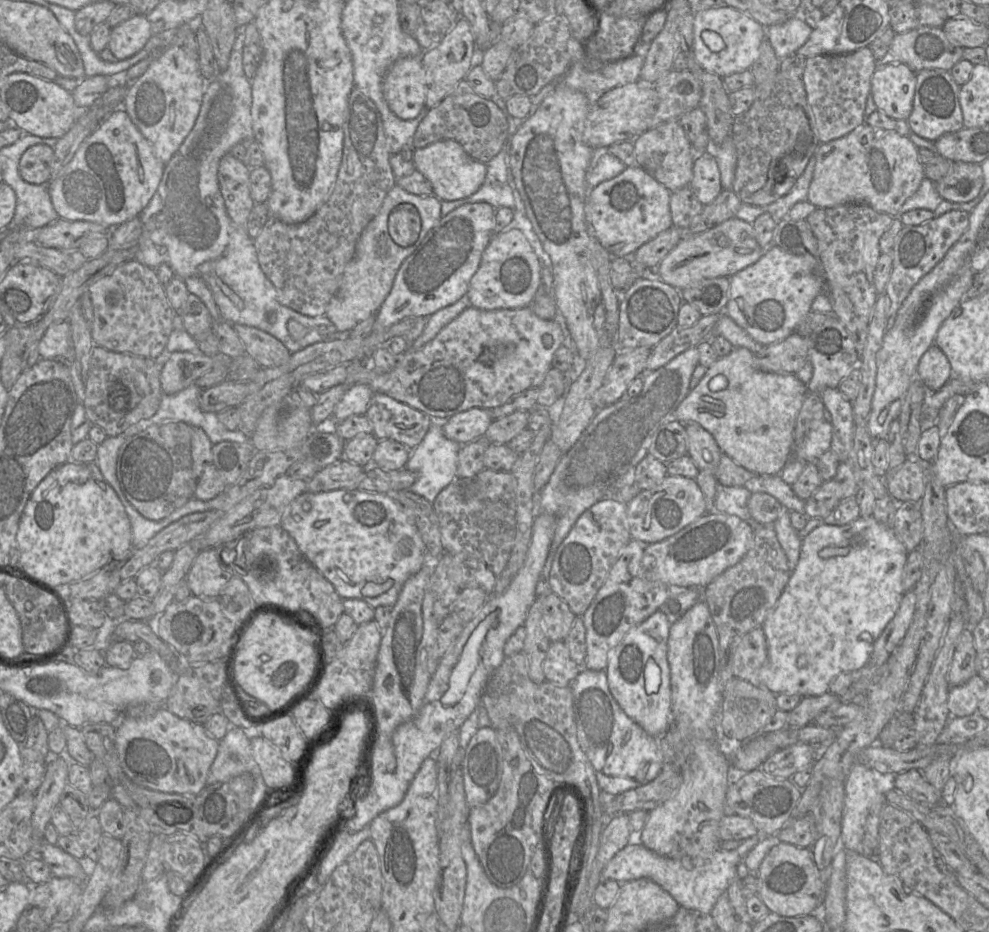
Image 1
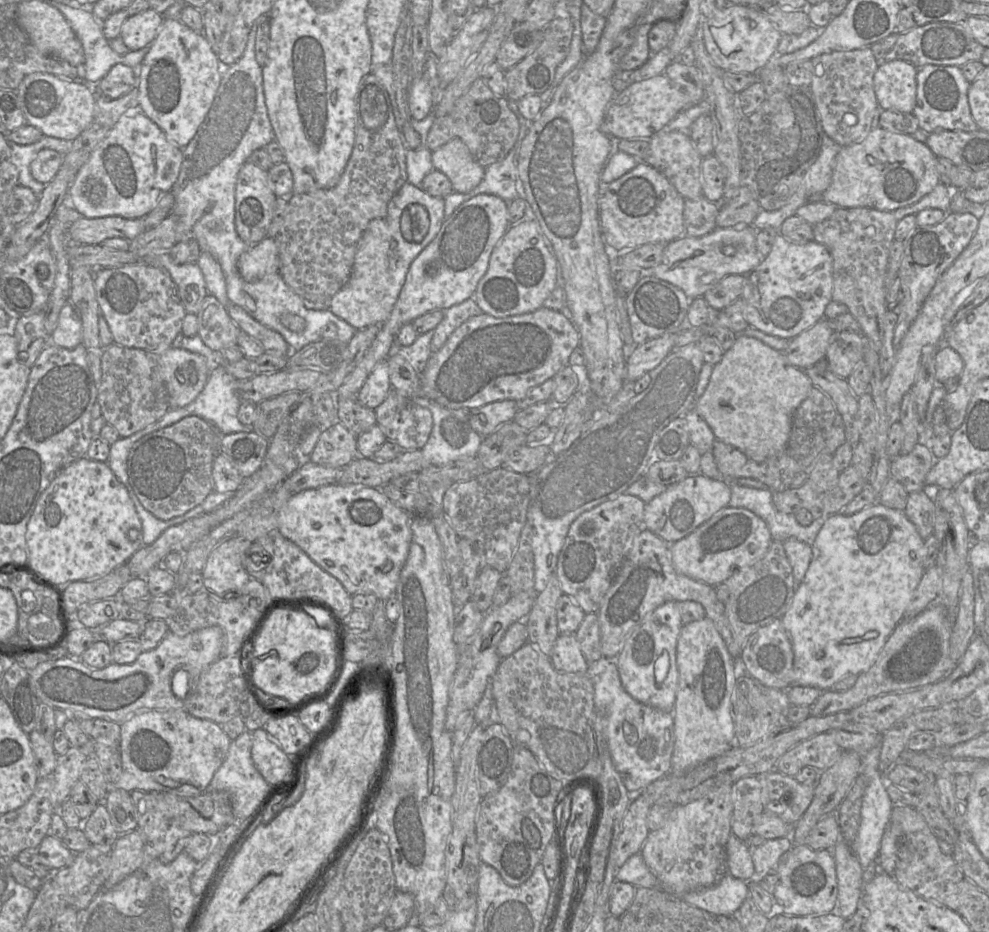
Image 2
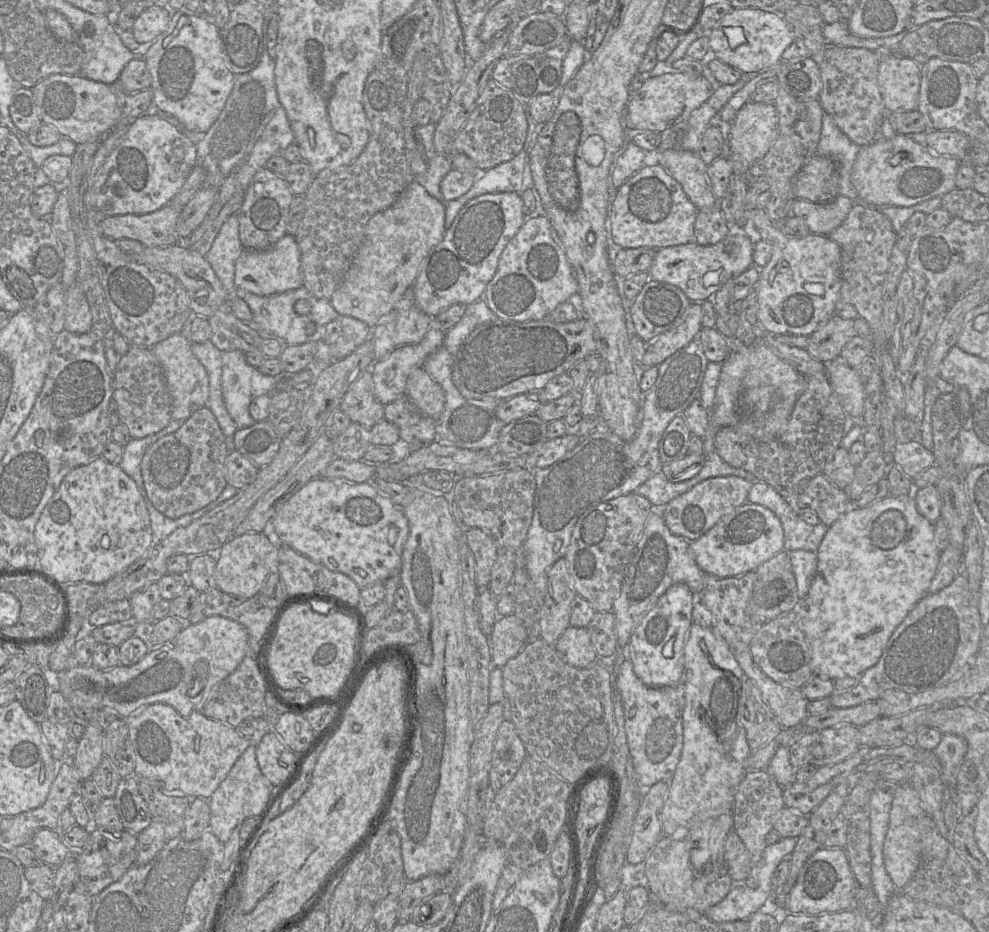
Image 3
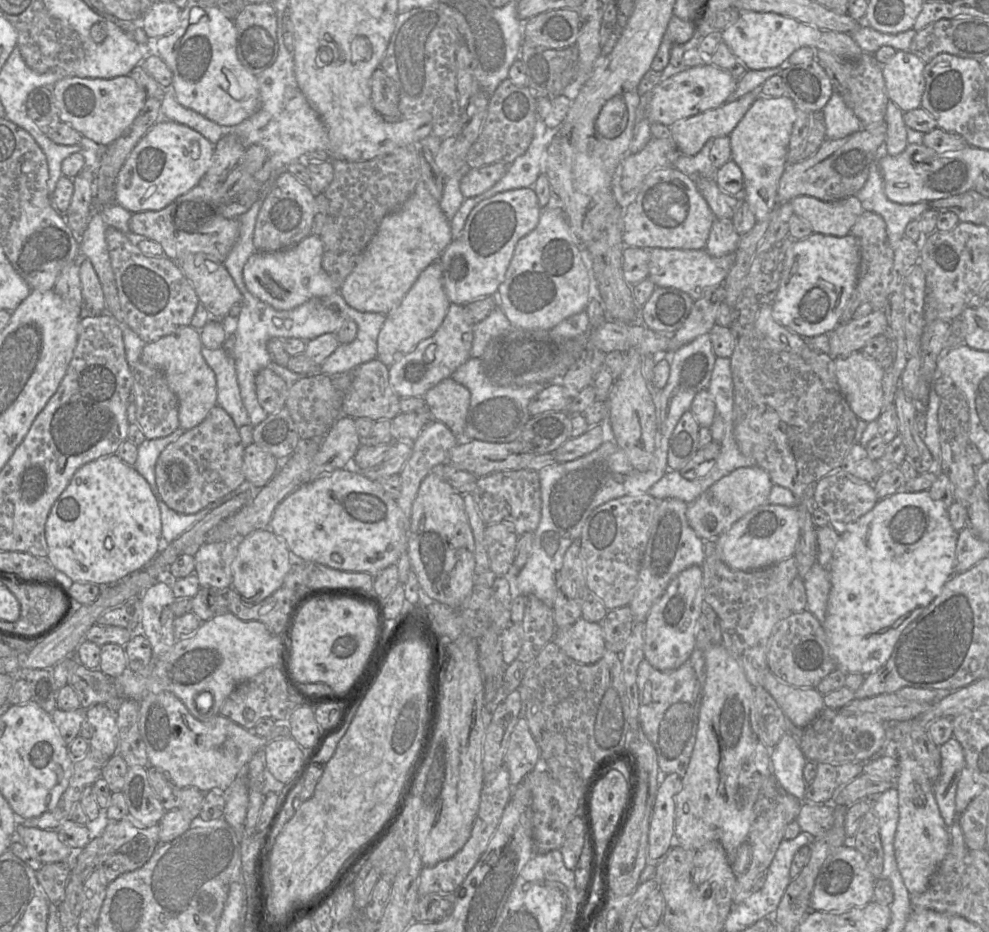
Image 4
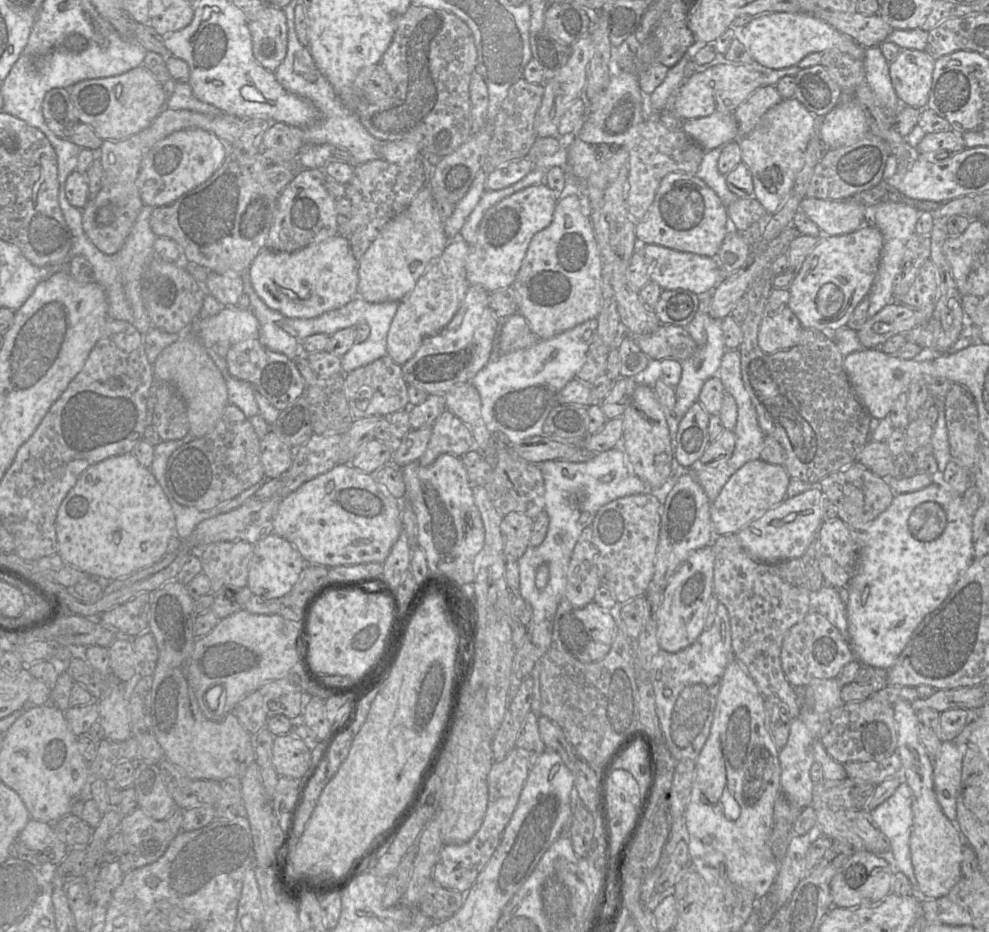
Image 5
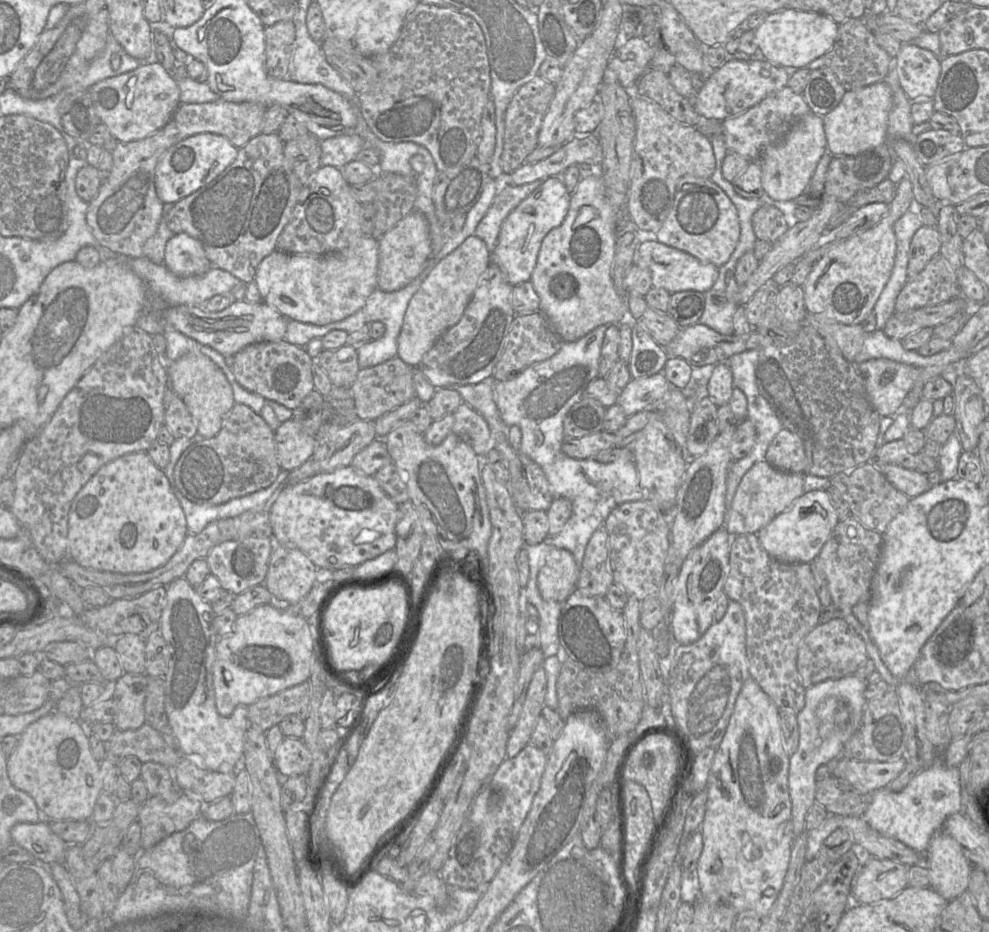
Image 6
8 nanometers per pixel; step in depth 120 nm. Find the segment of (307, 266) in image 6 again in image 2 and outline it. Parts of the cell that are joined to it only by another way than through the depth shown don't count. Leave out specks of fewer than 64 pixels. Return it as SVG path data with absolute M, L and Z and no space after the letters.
M273 238L249 245L238 259L238 270L246 282L255 282L267 274L279 273L279 249Z

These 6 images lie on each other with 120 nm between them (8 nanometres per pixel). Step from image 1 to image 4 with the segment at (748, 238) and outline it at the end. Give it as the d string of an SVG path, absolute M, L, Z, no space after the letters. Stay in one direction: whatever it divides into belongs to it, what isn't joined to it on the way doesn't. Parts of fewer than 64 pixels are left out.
M651 248L649 253L649 275L657 287L673 287L684 291L691 298L698 300L708 291L722 284L735 261L735 254L721 257L710 255L705 249Z

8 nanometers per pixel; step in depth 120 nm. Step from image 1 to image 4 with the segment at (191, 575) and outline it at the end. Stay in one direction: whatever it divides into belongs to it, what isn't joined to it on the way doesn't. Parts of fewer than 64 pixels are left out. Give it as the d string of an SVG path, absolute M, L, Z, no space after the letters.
M270 529L256 530L238 542L237 555L232 563L232 588L245 602L261 602L283 586L293 564L287 545Z

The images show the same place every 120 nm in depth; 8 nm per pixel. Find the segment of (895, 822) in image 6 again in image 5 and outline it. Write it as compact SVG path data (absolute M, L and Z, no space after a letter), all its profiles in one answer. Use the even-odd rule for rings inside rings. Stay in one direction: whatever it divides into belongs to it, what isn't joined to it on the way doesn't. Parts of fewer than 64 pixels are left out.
M942 742L933 761L933 786L937 802L948 820L955 823L957 799L962 793L963 748ZM902 782L892 796L868 814L888 838L897 867L907 876L915 893L916 878L909 846L913 826L912 797L907 783Z

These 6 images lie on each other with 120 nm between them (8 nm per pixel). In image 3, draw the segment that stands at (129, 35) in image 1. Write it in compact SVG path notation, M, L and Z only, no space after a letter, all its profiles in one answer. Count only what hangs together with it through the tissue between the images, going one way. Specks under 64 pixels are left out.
M146 8L131 28L139 44L155 41L168 27L172 12L168 8Z

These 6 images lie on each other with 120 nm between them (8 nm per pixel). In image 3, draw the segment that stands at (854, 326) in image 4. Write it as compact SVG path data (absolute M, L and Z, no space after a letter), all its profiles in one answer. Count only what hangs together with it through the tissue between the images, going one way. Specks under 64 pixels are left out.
M834 314L809 336L809 344L805 349L820 362L829 362L840 356L845 344L856 335L853 319Z

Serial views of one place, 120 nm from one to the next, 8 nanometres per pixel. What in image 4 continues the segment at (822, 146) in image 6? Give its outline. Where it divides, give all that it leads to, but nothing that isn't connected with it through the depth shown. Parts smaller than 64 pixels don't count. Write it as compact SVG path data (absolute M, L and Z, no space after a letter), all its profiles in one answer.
M759 96L729 135L732 160L743 174L745 201L750 205L757 222L765 220L769 211L776 206L778 182L787 165L796 109L795 103L788 96Z

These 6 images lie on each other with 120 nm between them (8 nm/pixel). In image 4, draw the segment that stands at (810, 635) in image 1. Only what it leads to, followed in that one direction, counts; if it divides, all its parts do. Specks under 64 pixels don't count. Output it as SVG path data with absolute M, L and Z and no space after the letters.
M928 490L920 492L898 491L895 494L879 499L872 510L857 521L847 525L841 531L830 565L831 590L829 594L826 617L822 626L827 635L831 656L838 669L849 673L871 674L889 659L902 631L939 595L944 584L955 574L956 543L958 532L952 527L948 508L941 502L934 501Z

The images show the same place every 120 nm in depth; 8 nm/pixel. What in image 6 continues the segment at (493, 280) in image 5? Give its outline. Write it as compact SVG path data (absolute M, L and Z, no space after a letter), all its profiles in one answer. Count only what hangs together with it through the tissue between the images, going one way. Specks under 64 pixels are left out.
M558 177L547 178L525 198L503 221L495 249L490 254L492 265L498 266L512 286L528 282L536 266L541 243L546 234L562 224L571 194Z

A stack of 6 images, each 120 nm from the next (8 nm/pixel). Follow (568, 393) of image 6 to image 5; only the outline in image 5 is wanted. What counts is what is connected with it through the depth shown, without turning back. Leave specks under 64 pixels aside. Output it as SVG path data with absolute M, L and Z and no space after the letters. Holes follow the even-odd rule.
M590 319L552 338L542 339L537 345L491 359L470 381L481 398L481 414L488 430L503 433L512 445L525 439L543 435L543 425L550 412L558 406L559 394L564 386L576 378L585 363L587 352L597 334L597 319ZM621 447L598 452L586 462L547 460L538 464L545 485L545 507L549 525L545 539L537 547L528 547L518 560L520 585L518 593L527 600L533 609L533 620L553 621L556 610L564 599L567 582L567 569L574 546L582 532L589 527L597 511L605 504L629 495L653 494L653 488L642 481L634 472L627 454ZM541 564L547 564L549 579L543 589L538 589L535 576Z

